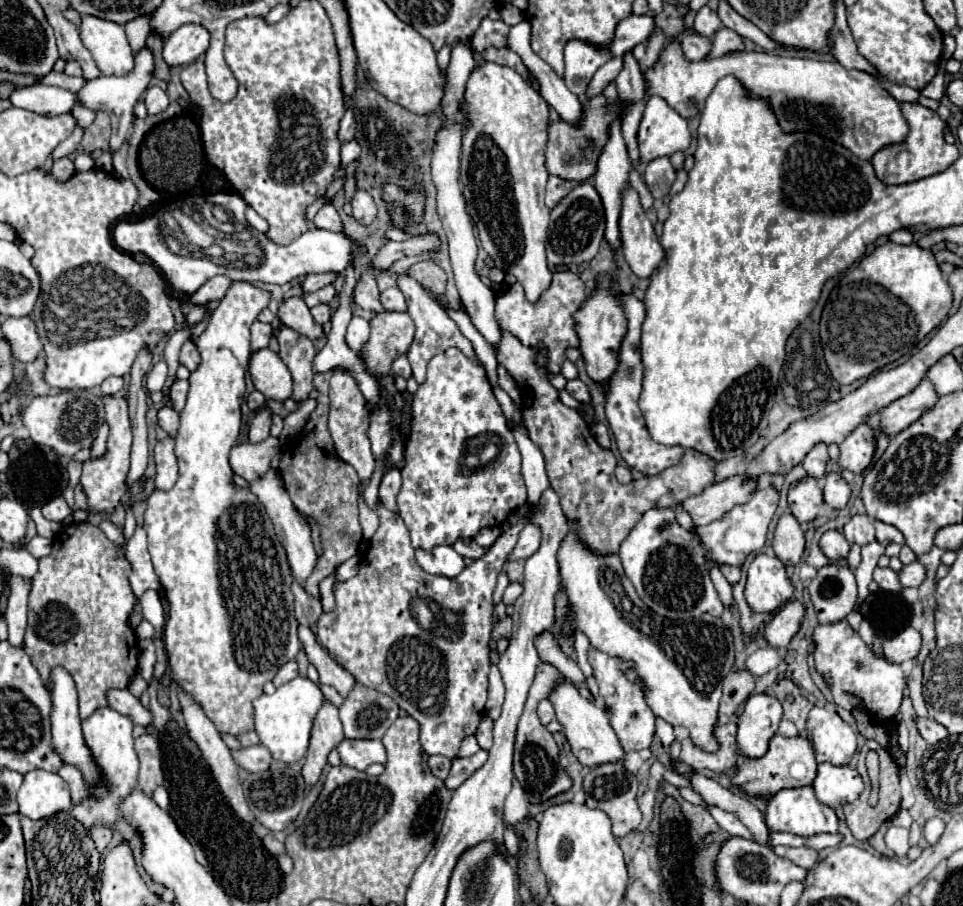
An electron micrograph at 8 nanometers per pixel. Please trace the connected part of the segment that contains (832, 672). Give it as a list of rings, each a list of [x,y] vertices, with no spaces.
[[[846,619],[832,625],[818,625],[814,629],[814,659],[816,669],[830,679],[834,701],[846,711],[864,709],[876,723],[884,723],[894,719],[900,701],[904,695],[904,673],[898,665],[878,659],[860,639],[858,633],[852,631]]]

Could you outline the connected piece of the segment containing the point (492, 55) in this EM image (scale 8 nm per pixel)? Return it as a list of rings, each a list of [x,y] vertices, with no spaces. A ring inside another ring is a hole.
[[[486,49],[486,51],[484,51],[484,59],[486,59],[486,61],[492,61],[492,63],[496,63],[496,65],[504,65],[504,67],[514,69],[514,71],[520,73],[522,79],[526,79],[526,81],[532,79],[532,73],[528,71],[528,67],[526,67],[526,65],[522,63],[522,59],[520,59],[514,51],[510,51],[510,49]]]

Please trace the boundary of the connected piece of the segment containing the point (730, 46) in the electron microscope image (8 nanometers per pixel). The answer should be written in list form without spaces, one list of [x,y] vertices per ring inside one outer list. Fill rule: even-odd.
[[[722,27],[720,33],[716,33],[716,37],[712,37],[712,51],[706,55],[706,59],[716,59],[730,51],[740,51],[740,49],[742,49],[740,35]]]

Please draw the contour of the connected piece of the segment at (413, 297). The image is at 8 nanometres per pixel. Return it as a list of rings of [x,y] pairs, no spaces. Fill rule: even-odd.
[[[400,275],[398,287],[402,289],[402,293],[404,293],[406,301],[408,301],[408,315],[412,317],[412,321],[414,321],[414,325],[416,325],[416,335],[414,335],[412,347],[408,349],[408,361],[410,361],[410,365],[412,365],[412,373],[414,373],[414,379],[416,379],[418,383],[424,381],[424,373],[426,373],[428,361],[430,361],[434,355],[444,353],[444,351],[448,349],[448,345],[450,345],[450,347],[458,347],[468,359],[472,359],[476,365],[482,367],[482,363],[480,363],[480,359],[478,359],[478,355],[476,355],[472,343],[460,333],[460,329],[456,327],[456,323],[444,313],[444,309],[436,303],[436,299],[428,297],[428,293],[424,291],[424,287],[422,287],[418,281],[414,281],[410,275]]]

